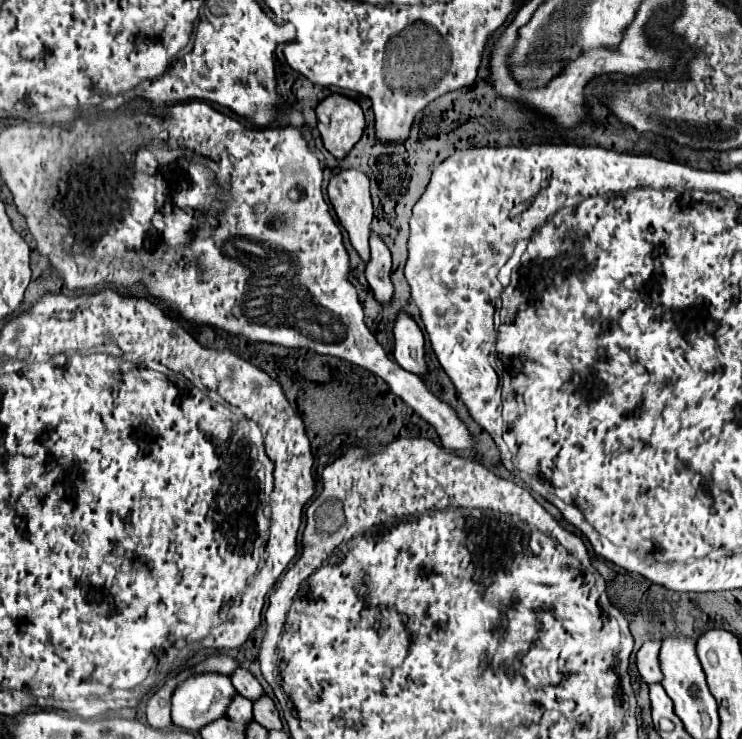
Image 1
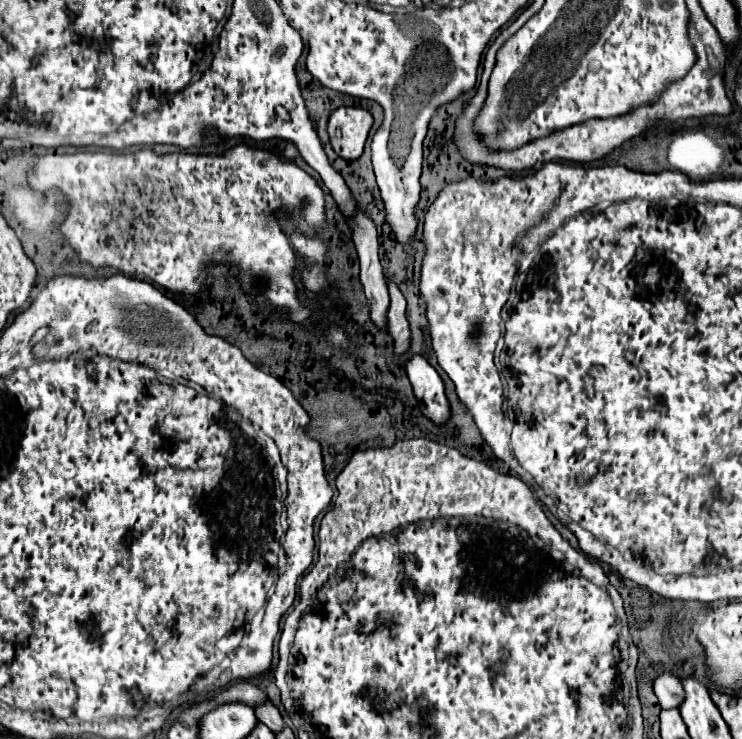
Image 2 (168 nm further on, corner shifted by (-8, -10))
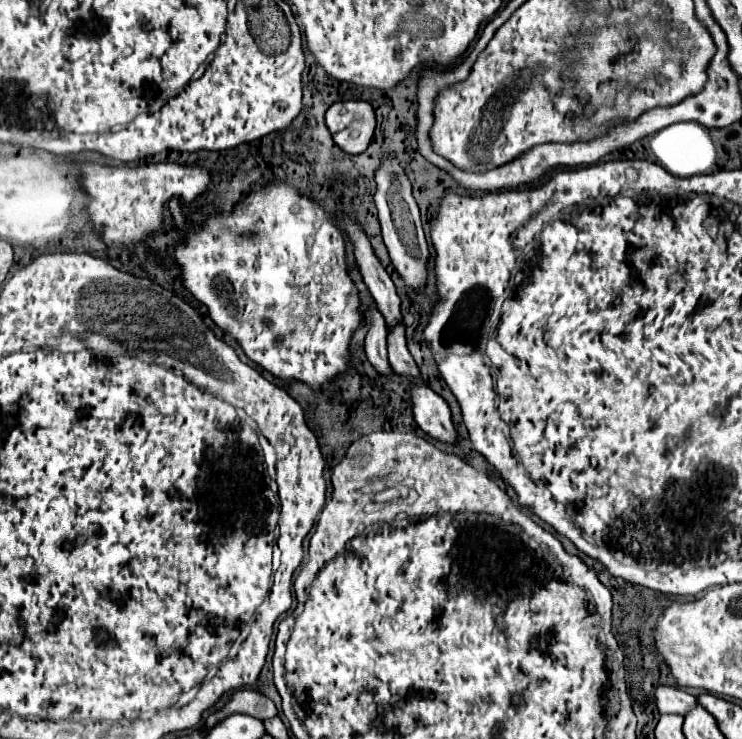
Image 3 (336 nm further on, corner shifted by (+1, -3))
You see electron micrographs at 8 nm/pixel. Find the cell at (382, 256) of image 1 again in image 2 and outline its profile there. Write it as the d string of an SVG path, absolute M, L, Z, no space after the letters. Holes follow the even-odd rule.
M388 282L390 310L388 310L388 332L394 340L394 356L402 356L410 346L410 326L406 320L406 300L394 282Z

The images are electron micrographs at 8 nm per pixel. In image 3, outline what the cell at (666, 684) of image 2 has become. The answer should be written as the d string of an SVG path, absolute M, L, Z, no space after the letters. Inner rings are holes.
M659 685L655 689L655 703L659 713L677 713L687 715L691 707L695 705L695 697L687 695L683 689L671 687L671 685Z

